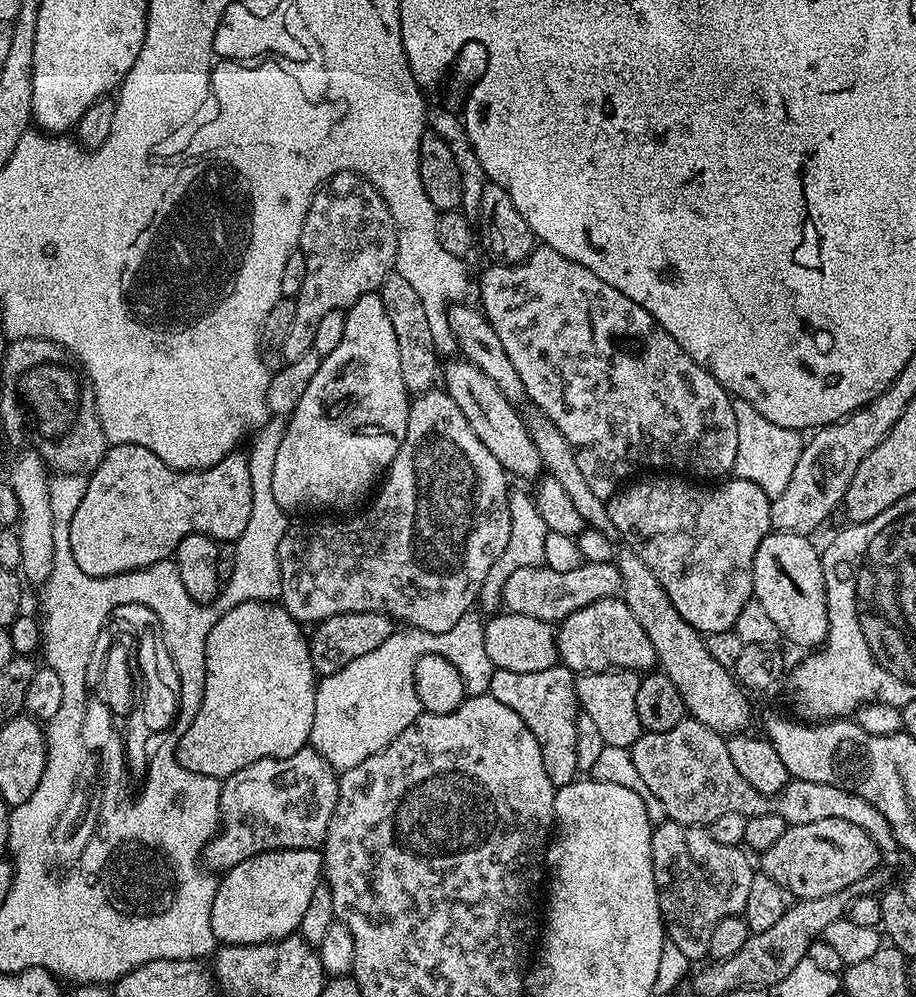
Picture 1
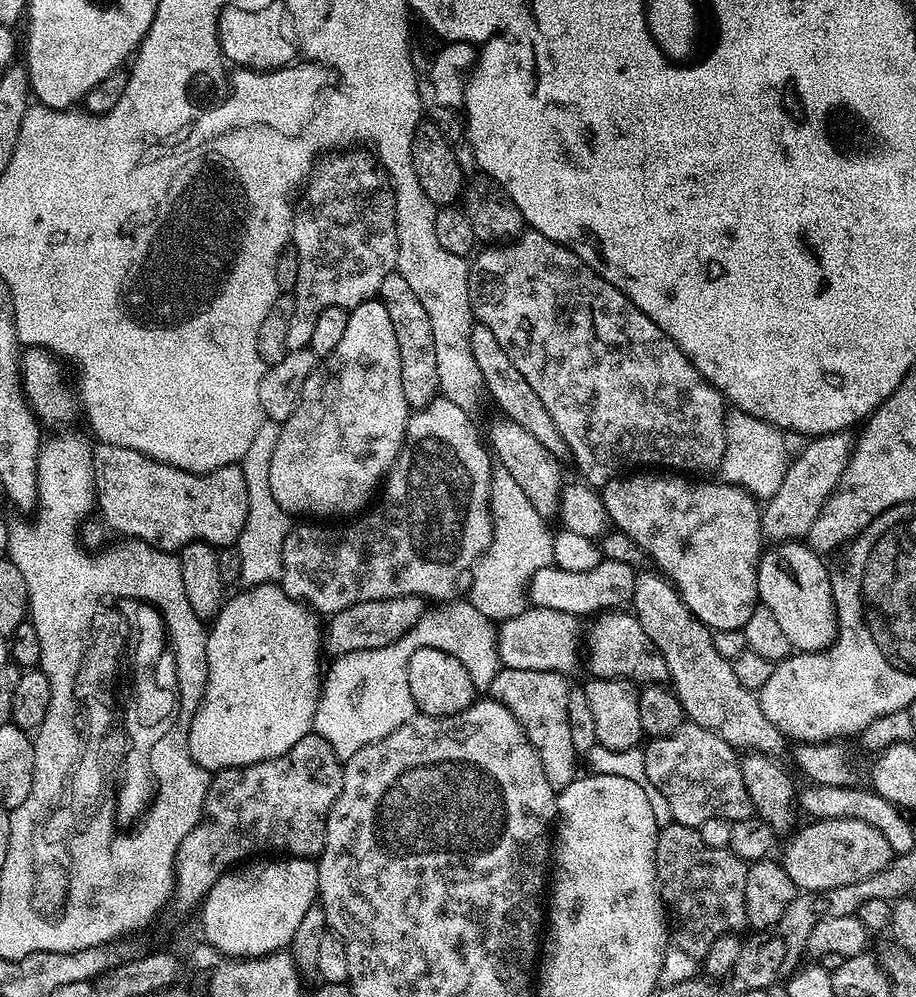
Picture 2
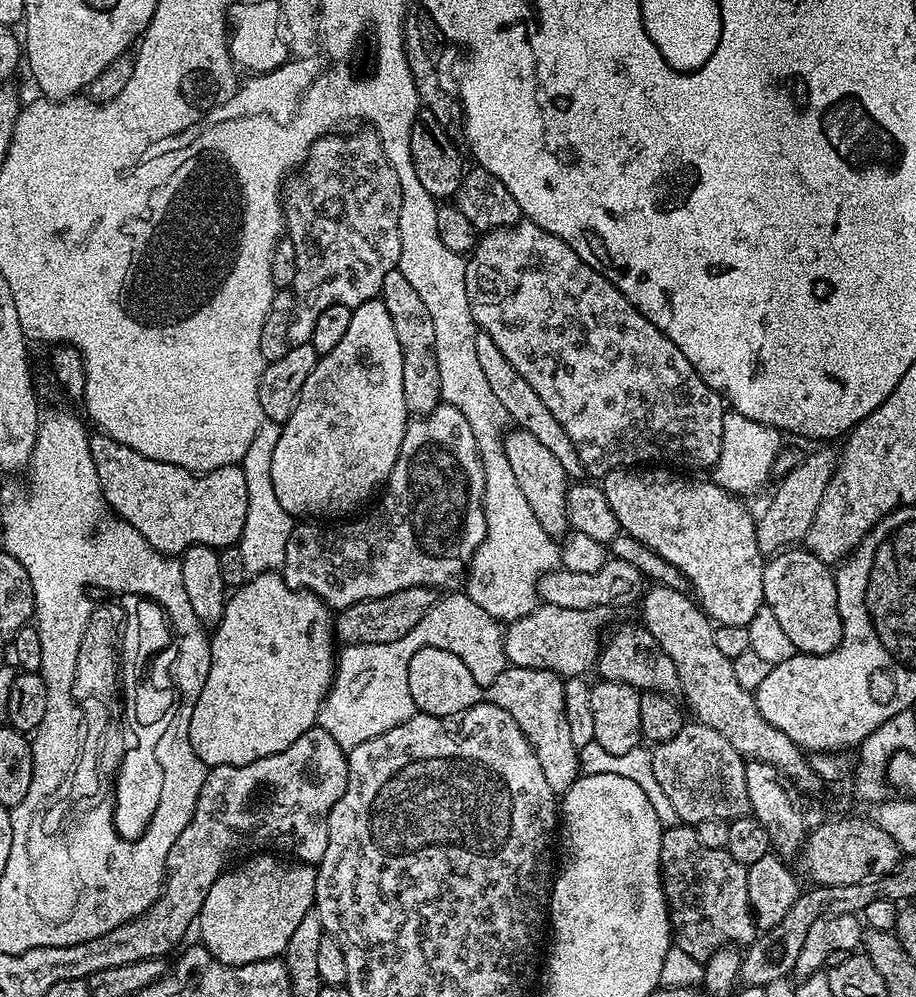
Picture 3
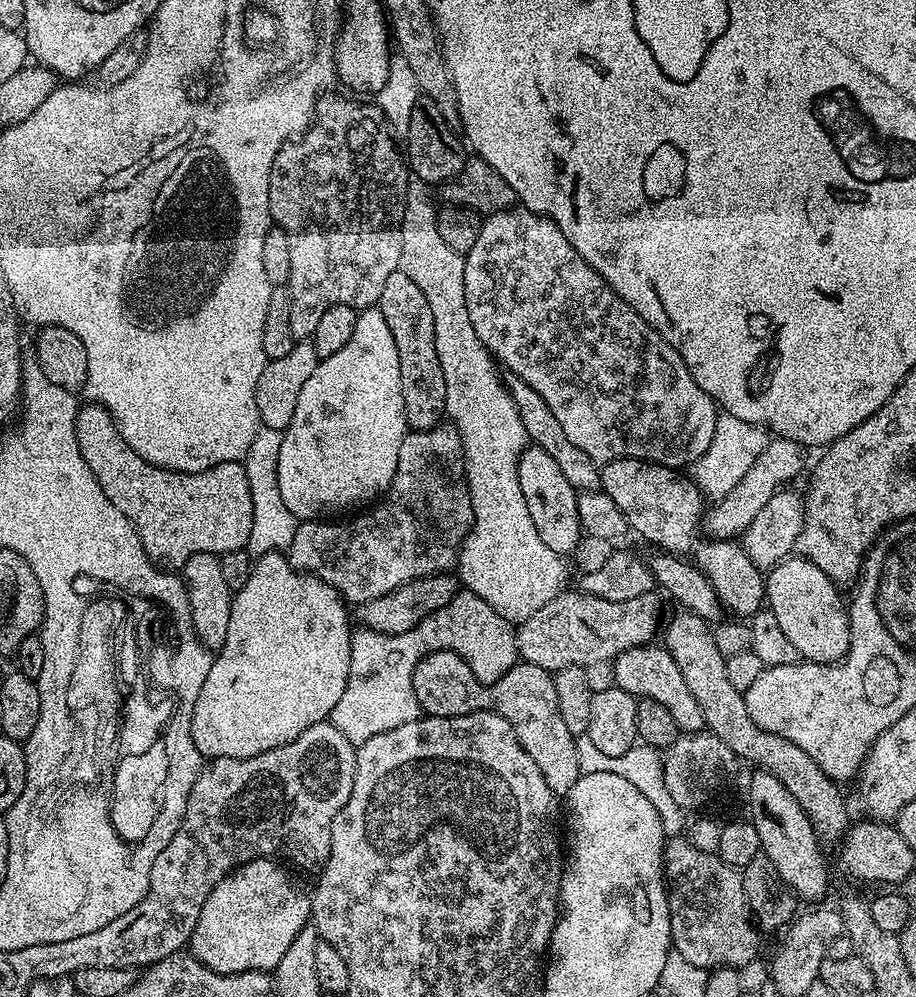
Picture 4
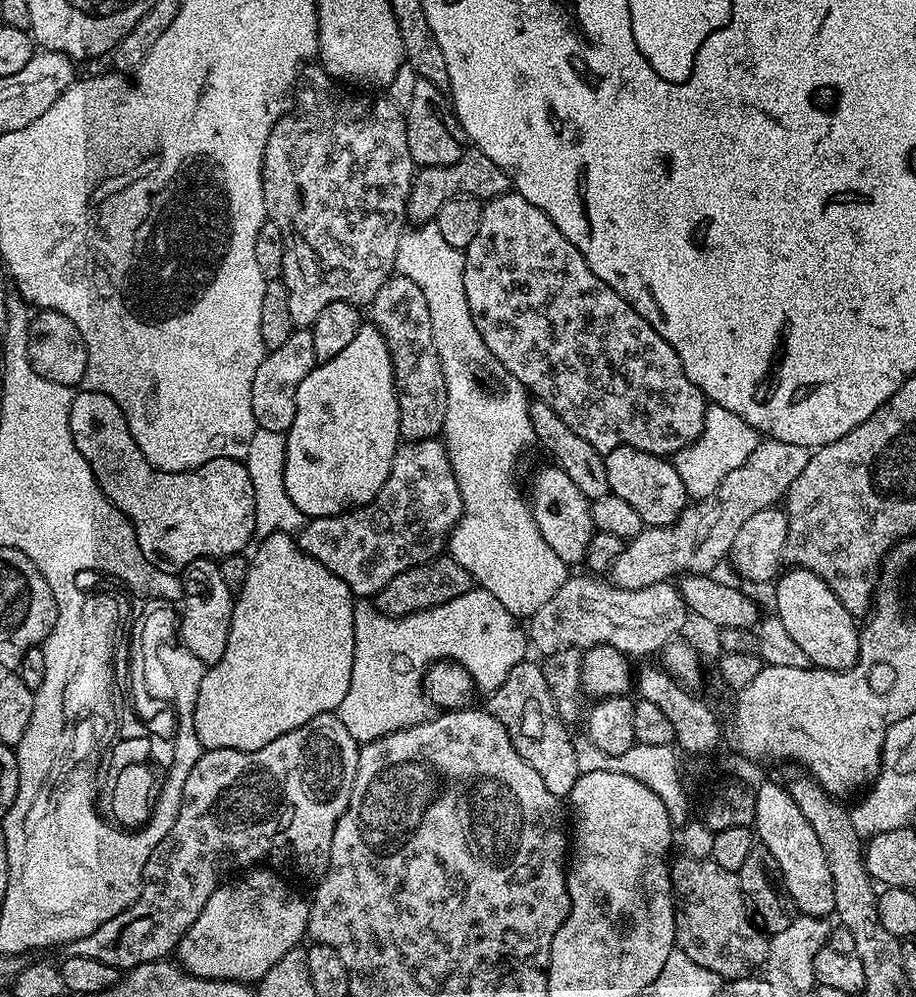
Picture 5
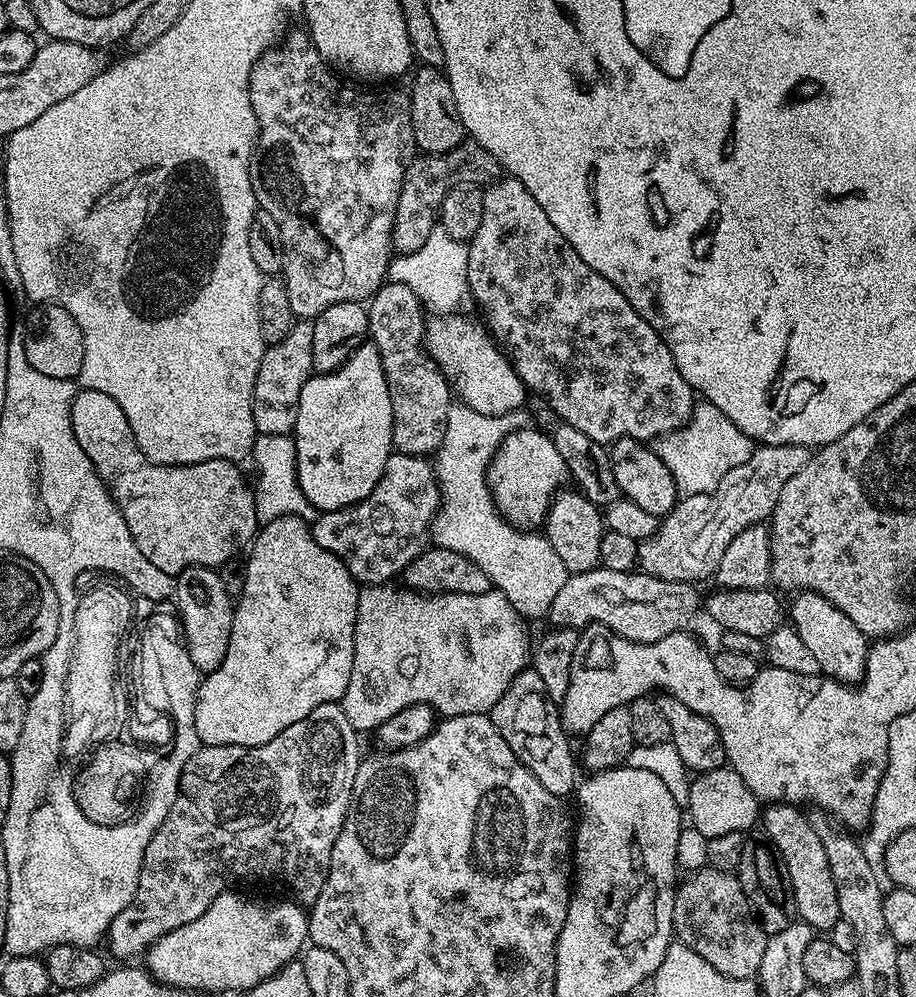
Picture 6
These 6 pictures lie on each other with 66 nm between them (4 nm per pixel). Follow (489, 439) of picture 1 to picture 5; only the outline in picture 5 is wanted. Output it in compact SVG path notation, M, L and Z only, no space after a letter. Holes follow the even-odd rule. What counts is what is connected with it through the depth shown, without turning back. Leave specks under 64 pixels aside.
M555 466L538 469L536 477L532 480L530 507L534 522L538 526L538 534L542 534L546 546L550 546L550 550L554 550L554 554L558 554L558 558L562 558L564 564L583 565L592 533L597 531L597 526L592 521L591 503L586 494L582 494L582 490L574 486L570 474Z

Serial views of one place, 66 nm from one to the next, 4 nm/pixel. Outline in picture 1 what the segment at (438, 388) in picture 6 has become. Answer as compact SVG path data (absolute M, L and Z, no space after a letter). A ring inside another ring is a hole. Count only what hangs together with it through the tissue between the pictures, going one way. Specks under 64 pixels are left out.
M393 270L378 291L382 306L386 306L386 318L390 318L390 326L394 326L394 338L398 338L398 362L402 362L402 382L406 390L410 394L433 391L441 375L442 364L438 359L434 338L430 338L426 310L422 307L422 301L418 299L414 286L410 286L410 282L402 278L402 274Z

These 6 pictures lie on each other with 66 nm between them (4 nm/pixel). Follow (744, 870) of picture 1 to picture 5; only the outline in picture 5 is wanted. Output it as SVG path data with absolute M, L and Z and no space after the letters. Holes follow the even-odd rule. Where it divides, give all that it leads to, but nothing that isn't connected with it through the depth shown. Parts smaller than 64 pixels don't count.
M683 854L671 861L672 909L676 923L675 947L690 962L706 966L725 981L748 976L768 956L769 937L756 927L744 900L739 875L722 870L711 858L699 860Z

